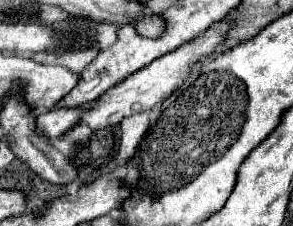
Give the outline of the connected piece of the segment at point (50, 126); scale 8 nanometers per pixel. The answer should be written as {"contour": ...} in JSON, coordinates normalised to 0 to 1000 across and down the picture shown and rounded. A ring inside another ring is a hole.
{"contour":[[[276,465],[276,473],[195,473],[188,491],[160,491],[160,500],[140,500],[126,509],[119,527],[119,553],[126,553],[126,588],[160,606],[160,615],[188,615],[188,606],[208,606],[222,597],[235,571],[249,571],[276,509],[297,491],[304,473],[297,465]]]}

